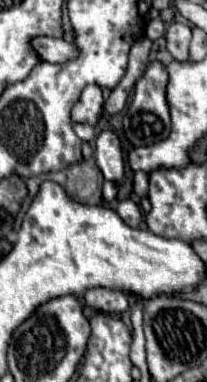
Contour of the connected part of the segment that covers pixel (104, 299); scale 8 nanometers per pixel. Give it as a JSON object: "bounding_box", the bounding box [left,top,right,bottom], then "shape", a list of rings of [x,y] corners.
{"bounding_box":[85,288,129,314],"shape":[[[107,288],[87,290],[85,304],[95,312],[103,312],[103,314],[123,314],[129,310],[129,298],[123,292],[115,292]]]}

